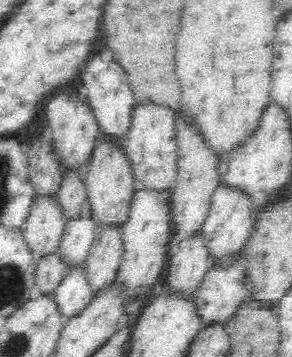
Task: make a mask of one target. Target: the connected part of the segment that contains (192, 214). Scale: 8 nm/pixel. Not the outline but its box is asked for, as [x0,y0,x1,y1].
[168,121,219,240]

